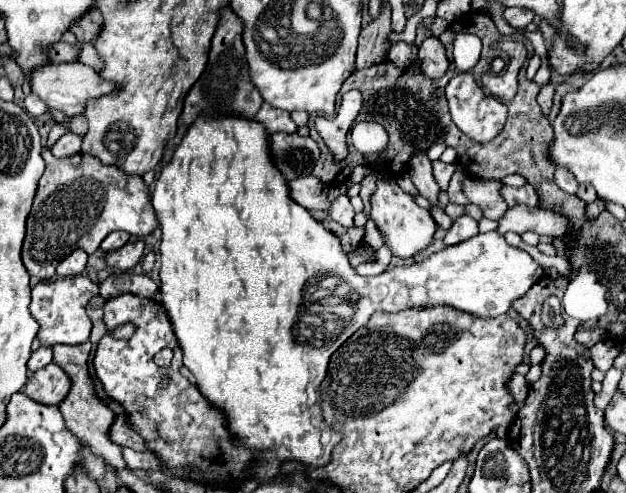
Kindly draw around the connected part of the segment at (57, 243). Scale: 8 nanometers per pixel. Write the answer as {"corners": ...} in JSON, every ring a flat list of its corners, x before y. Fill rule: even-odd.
{"corners":[[43,147,41,157,45,159,45,173,39,179,39,189,33,201,33,209,27,219,27,235,23,243,23,263,29,275,45,281,55,275,57,265,75,249,83,249,85,253,95,253,101,241,107,237,109,231,127,231,137,237,151,235,157,225,157,215,153,213,153,205,149,201,149,187,141,177,133,177,129,173,121,173,121,169,113,165,103,165,97,157,81,155,55,159,47,147]]}

